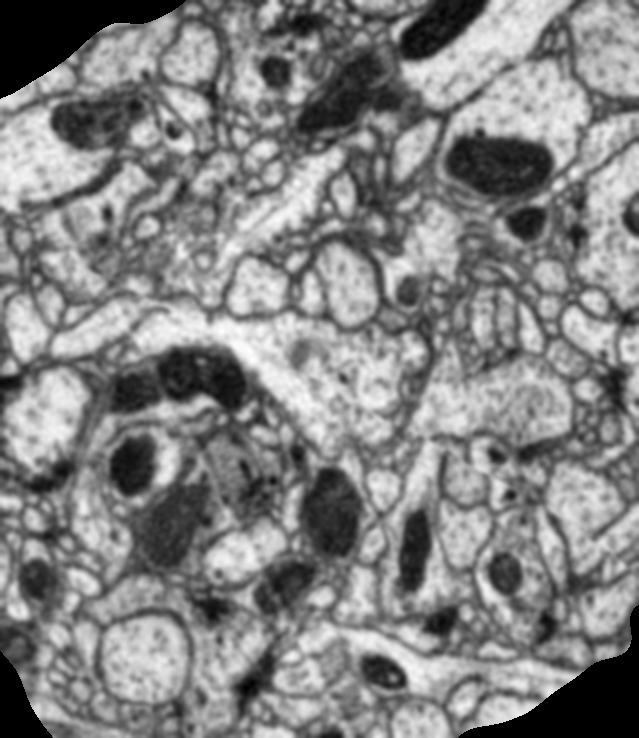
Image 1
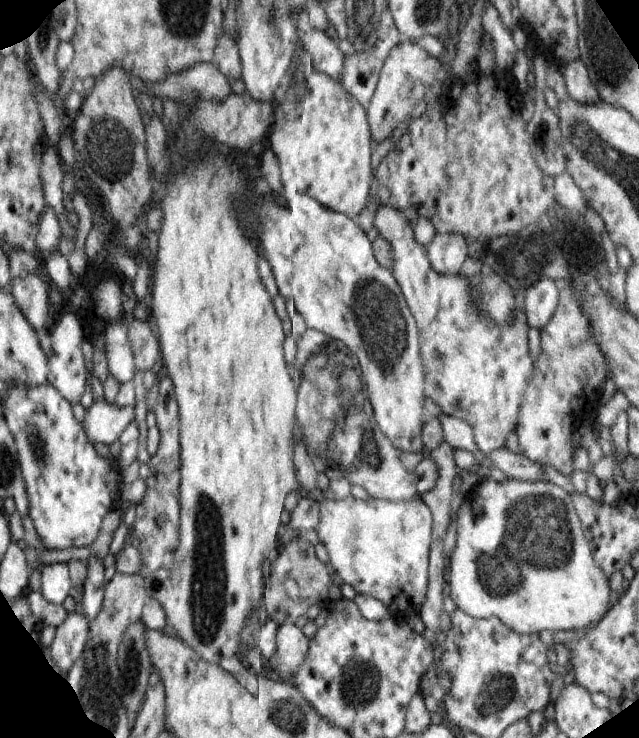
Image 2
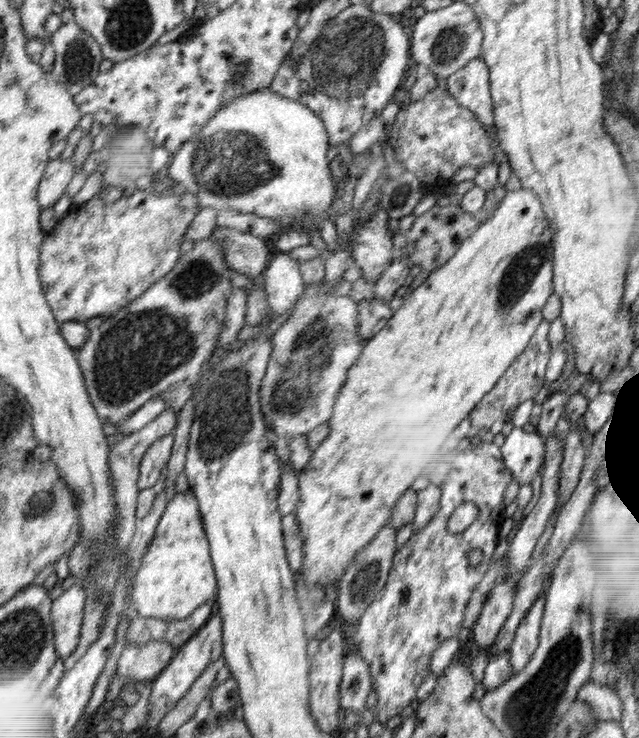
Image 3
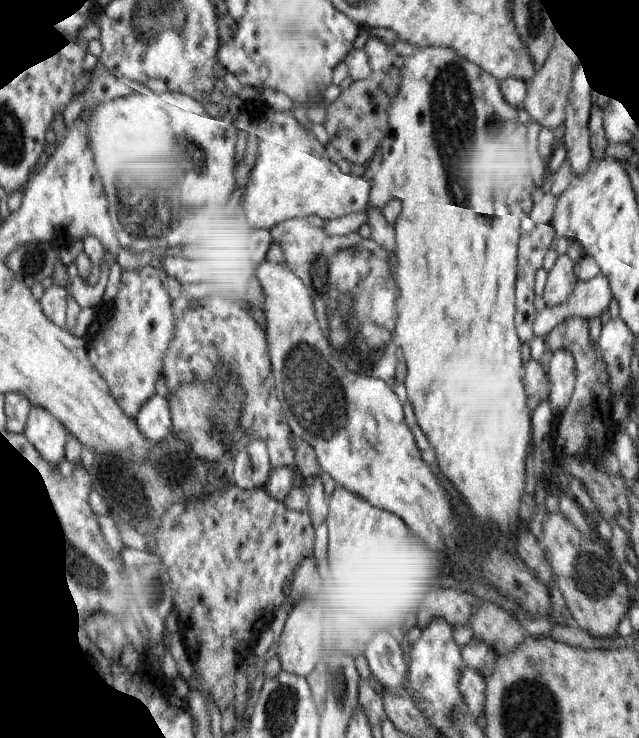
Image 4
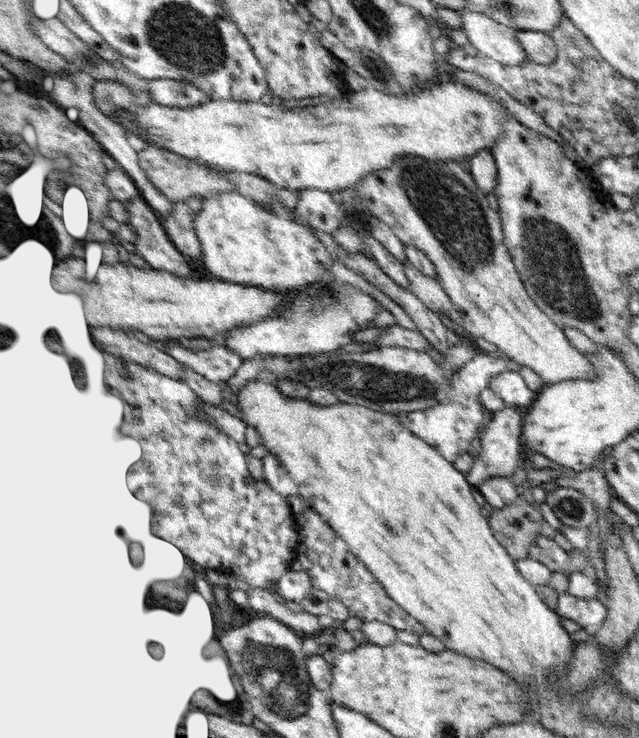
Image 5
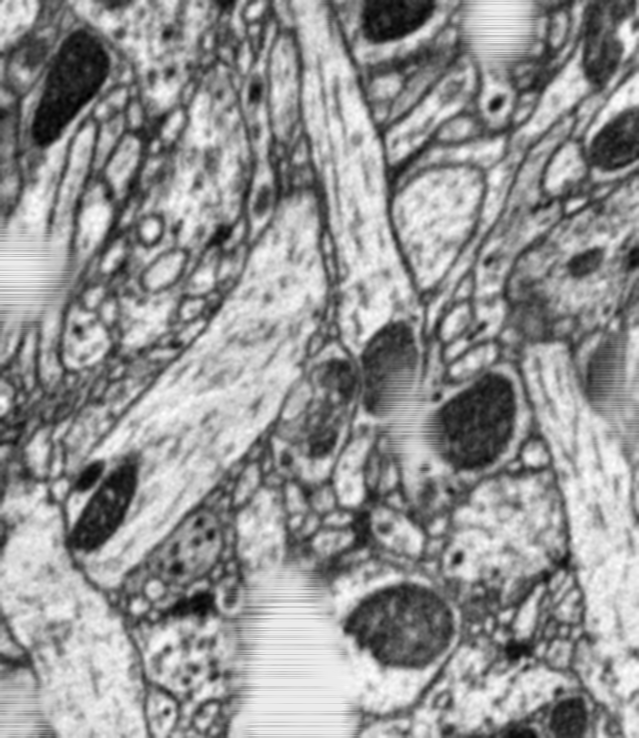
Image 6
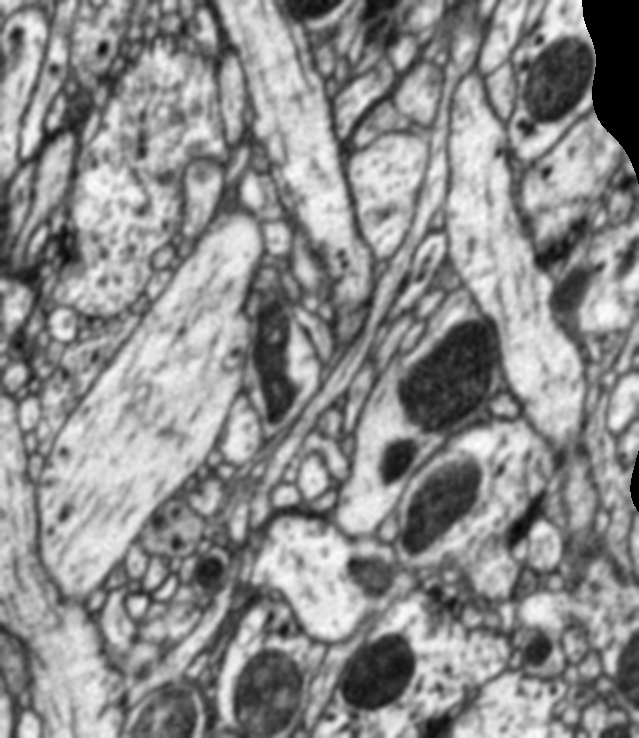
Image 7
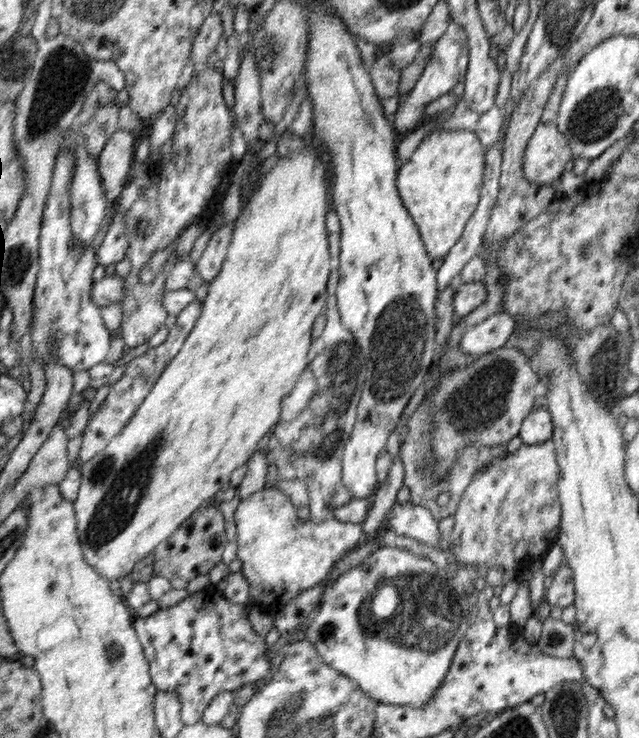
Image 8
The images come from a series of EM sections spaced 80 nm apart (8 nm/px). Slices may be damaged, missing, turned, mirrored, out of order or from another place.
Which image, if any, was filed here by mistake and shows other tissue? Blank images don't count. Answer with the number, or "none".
1

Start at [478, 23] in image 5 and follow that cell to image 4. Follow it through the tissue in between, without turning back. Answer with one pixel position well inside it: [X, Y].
[43, 430]

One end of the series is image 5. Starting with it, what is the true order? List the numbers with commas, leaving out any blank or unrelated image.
5, 7, 3, 6, 8, 4, 2

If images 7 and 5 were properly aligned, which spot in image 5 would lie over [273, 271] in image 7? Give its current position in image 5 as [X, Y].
[299, 369]

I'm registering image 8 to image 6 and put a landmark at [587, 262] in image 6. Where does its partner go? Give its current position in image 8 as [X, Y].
[588, 248]

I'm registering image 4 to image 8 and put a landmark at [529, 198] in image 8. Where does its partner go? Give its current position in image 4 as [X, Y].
[294, 601]

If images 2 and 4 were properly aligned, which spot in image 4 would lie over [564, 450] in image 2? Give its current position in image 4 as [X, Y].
[124, 281]

